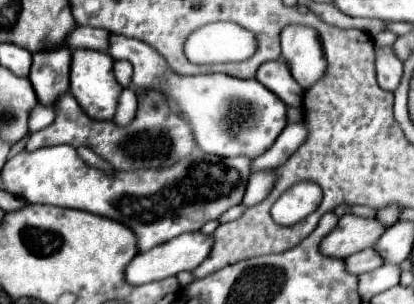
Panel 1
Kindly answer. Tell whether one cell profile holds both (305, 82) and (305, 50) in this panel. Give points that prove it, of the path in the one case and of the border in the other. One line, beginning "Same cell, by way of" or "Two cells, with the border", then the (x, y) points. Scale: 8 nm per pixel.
Same cell, by way of (309, 67)

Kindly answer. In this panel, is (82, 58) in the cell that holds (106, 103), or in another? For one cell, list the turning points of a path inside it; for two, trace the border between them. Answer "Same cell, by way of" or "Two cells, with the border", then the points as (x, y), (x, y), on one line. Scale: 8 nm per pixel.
Same cell, by way of (99, 89), (94, 67)

